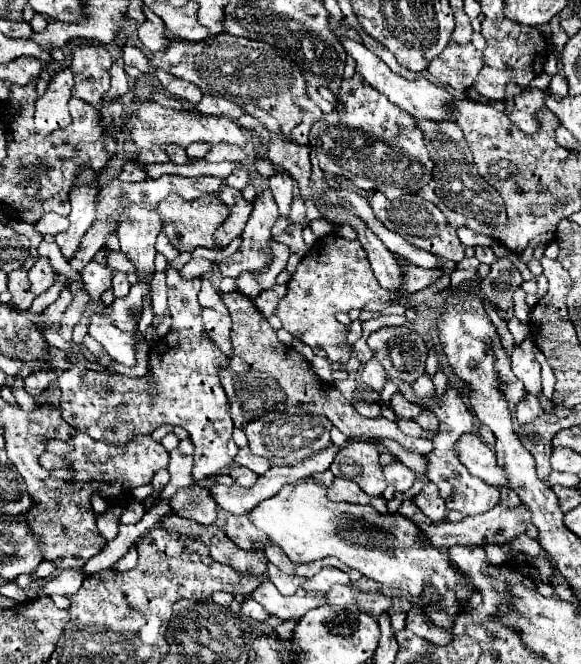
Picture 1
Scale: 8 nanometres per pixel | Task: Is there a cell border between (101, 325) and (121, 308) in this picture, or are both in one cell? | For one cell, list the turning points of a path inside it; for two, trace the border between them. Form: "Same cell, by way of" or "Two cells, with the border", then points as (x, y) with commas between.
Two cells, with the border (103, 312), (105, 312), (107, 316), (110, 316), (112, 323), (114, 323), (114, 325), (116, 325), (118, 329), (121, 329), (125, 332), (136, 333)

